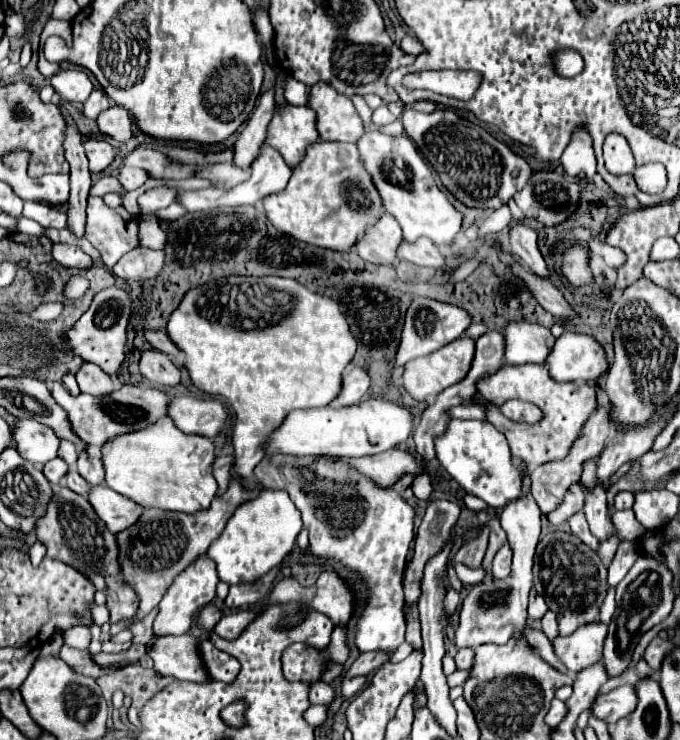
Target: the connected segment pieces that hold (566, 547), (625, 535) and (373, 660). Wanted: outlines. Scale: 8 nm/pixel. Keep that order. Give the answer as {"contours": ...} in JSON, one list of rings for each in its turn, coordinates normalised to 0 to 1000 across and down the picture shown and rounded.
{"contours":[[[[841,719],[829,730],[818,730],[815,722],[794,730],[794,741],[788,741],[785,795],[794,800],[794,805],[800,805],[806,822],[818,827],[824,859],[838,859],[847,849],[879,838],[882,819],[894,800],[891,778],[894,768],[885,762],[882,751],[853,732]]],[[[906,689],[900,695],[900,708],[915,732],[938,732],[941,722],[950,719],[950,714],[932,700],[929,689],[912,689],[912,692]]],[[[535,881],[535,884],[529,884],[521,895],[518,895],[518,900],[512,903],[512,908],[506,908],[506,914],[503,916],[521,916],[521,914],[541,914],[541,911],[547,911],[553,903],[559,903],[559,897],[565,897],[565,892],[568,892],[571,886],[559,886],[559,881]]]]}

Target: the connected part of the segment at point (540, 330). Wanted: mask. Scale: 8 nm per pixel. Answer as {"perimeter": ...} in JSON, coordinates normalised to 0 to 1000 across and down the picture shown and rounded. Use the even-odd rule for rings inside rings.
{"perimeter":[[[756,435],[741,443],[744,492],[800,492],[815,470],[815,454],[806,443],[779,435]]]}

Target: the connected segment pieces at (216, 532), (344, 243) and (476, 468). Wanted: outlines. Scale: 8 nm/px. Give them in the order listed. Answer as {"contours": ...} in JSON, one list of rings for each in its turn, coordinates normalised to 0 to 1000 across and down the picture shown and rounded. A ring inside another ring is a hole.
{"contours":[[[[347,646],[338,649],[338,659],[329,670],[318,670],[309,681],[306,689],[291,692],[291,697],[276,697],[268,692],[235,692],[229,686],[215,686],[212,695],[206,697],[206,703],[174,722],[176,730],[176,762],[179,762],[179,781],[200,797],[204,808],[204,823],[199,834],[165,843],[165,857],[174,857],[191,845],[209,836],[226,819],[232,819],[232,814],[238,811],[241,800],[250,795],[250,789],[256,786],[256,781],[276,768],[291,751],[297,751],[309,735],[326,722],[335,700],[344,695],[344,689],[374,673],[385,659],[379,657],[374,665],[362,665],[353,651]],[[262,711],[268,716],[268,724],[262,719]]],[[[474,189],[453,200],[441,227],[432,227],[424,254],[388,270],[388,284],[406,311],[494,341],[518,341],[529,319],[568,286],[524,195],[482,195]]],[[[662,568],[656,584],[641,592],[641,619],[688,668],[703,670],[724,686],[741,686],[768,665],[768,641],[753,627],[747,597],[718,570]]]]}

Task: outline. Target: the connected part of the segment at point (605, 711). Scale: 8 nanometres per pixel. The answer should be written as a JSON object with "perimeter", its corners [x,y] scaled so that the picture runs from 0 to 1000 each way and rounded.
{"perimeter":[[[909,927],[894,938],[879,938],[876,946],[868,954],[868,968],[903,978],[912,970],[924,968],[929,957],[935,954],[935,935],[932,927]]]}

